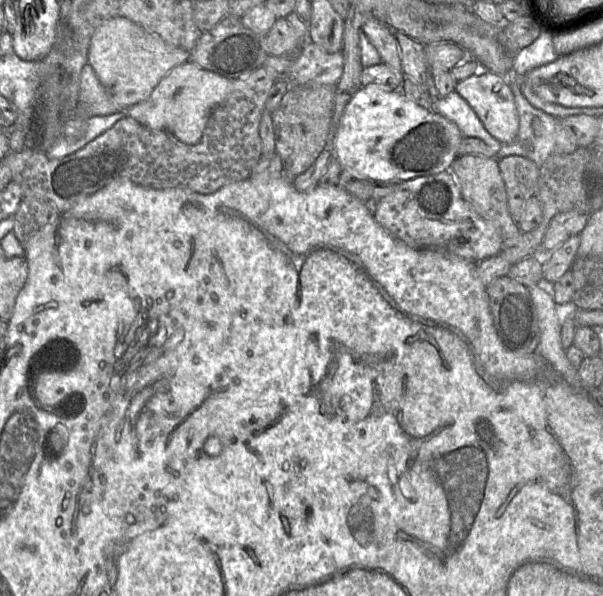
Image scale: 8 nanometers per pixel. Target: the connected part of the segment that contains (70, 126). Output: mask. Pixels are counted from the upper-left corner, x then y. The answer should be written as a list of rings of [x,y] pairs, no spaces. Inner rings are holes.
[[[115,112],[88,119],[73,117],[64,126],[62,137],[46,151],[46,154],[50,158],[63,158],[75,153],[125,116],[125,112]]]

